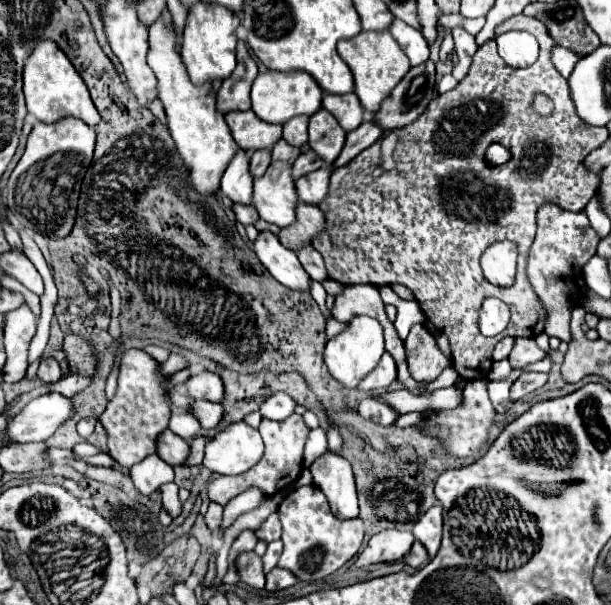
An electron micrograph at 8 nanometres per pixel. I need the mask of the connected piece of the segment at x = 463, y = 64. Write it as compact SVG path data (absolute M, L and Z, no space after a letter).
M462 26L454 28L452 30L452 36L454 36L454 42L456 42L456 56L458 56L458 62L454 64L454 70L452 70L452 76L456 80L462 80L472 64L472 56L474 56L474 50L478 50L476 42L474 42L474 36L470 36Z

